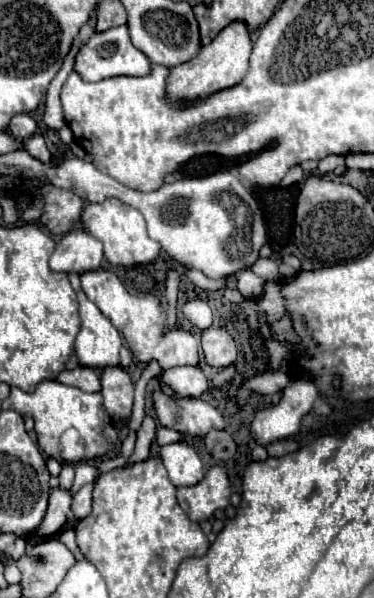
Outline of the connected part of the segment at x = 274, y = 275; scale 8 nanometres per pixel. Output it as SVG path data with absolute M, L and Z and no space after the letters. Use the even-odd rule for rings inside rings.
M258 258L252 266L252 270L262 276L268 282L280 282L280 272L278 272L278 264L270 258Z

